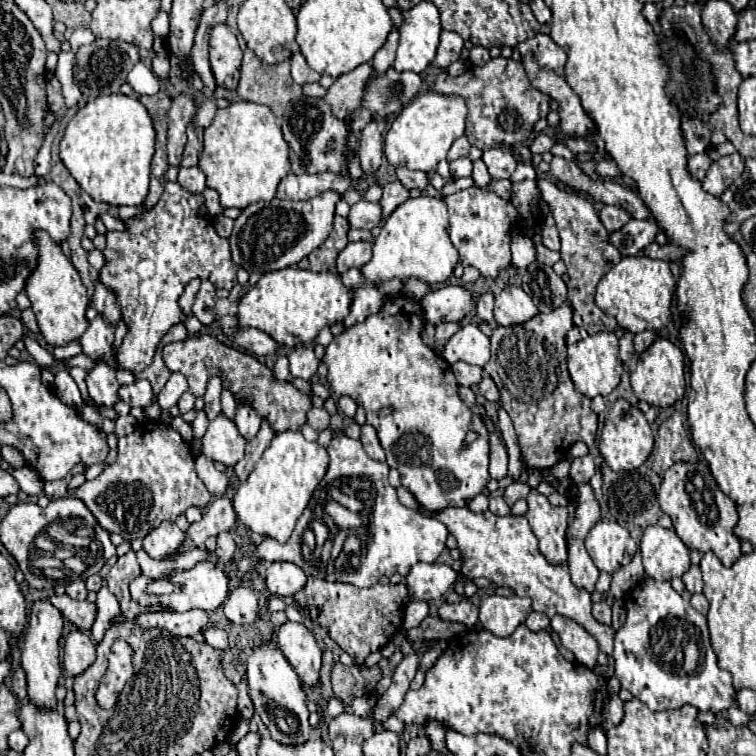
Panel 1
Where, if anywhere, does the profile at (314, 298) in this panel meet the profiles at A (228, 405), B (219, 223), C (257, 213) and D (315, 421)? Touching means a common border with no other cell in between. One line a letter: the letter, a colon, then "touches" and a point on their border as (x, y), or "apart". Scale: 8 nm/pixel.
A: apart
B: apart
C: touches (280, 269)
D: apart

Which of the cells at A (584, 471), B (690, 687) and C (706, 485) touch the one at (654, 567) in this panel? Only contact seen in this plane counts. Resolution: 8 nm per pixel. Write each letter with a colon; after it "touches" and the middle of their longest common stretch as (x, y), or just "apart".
A: apart
B: touches (656, 579)
C: touches (680, 538)

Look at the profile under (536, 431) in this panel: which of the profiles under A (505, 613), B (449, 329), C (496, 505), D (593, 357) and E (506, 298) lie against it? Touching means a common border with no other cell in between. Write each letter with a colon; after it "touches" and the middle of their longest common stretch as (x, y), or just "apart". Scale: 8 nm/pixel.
A: apart
B: apart
C: apart
D: touches (571, 379)
E: touches (517, 323)

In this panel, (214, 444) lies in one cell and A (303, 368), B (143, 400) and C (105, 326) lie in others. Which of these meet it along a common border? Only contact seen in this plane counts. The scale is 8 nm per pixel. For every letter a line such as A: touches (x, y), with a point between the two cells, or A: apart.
A: apart
B: apart
C: apart

